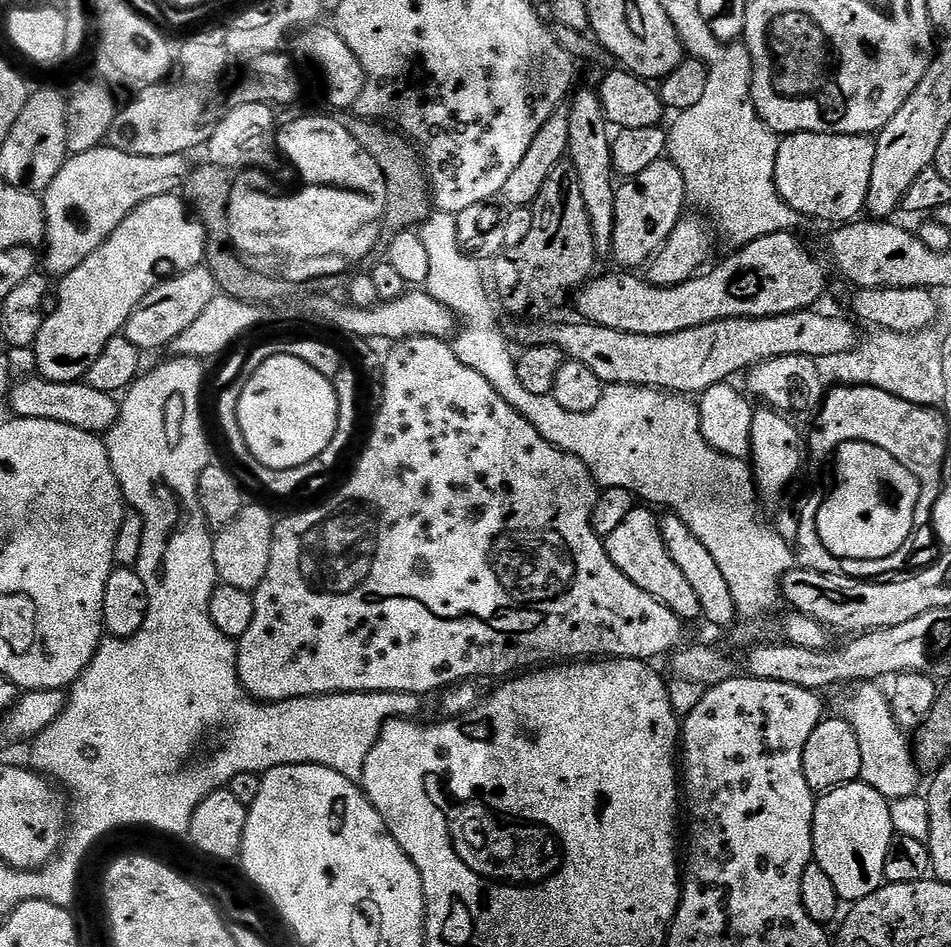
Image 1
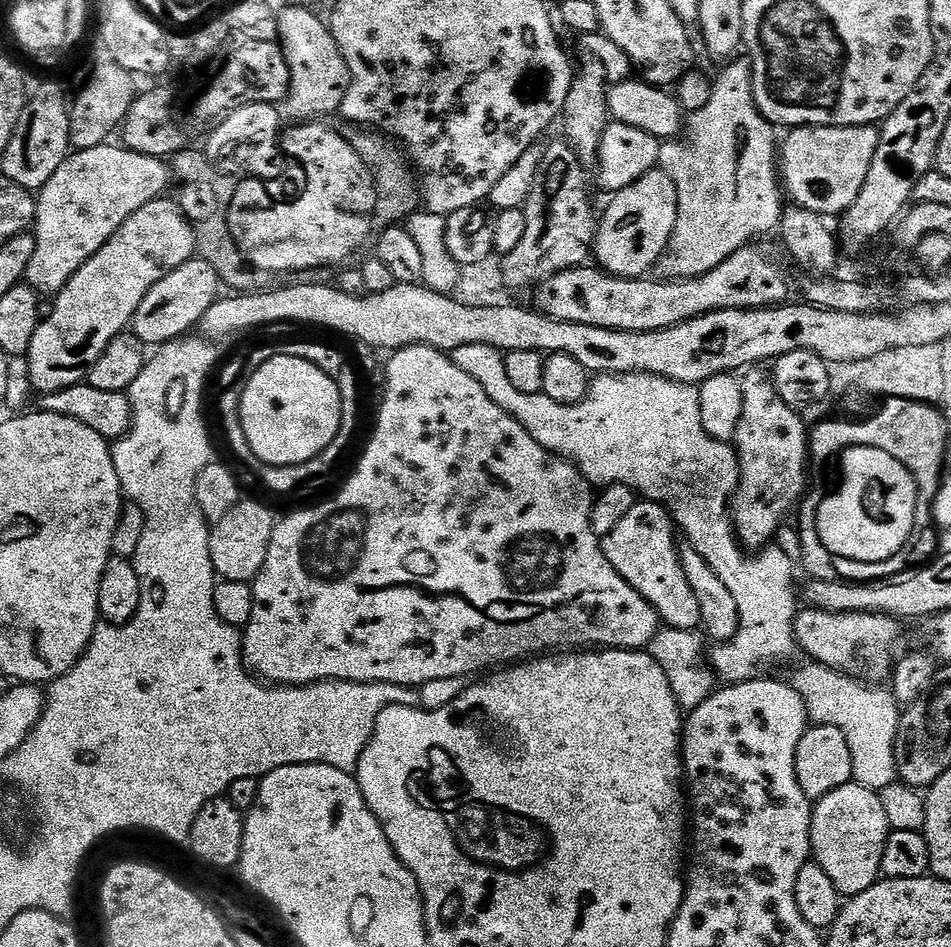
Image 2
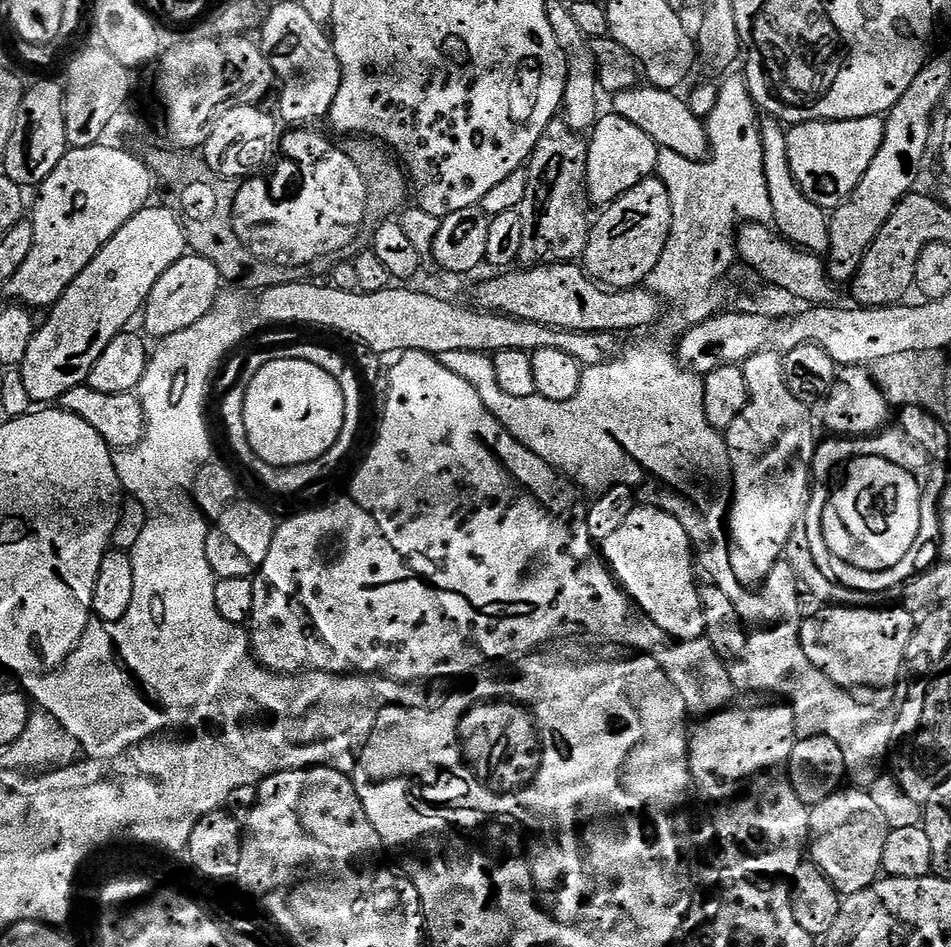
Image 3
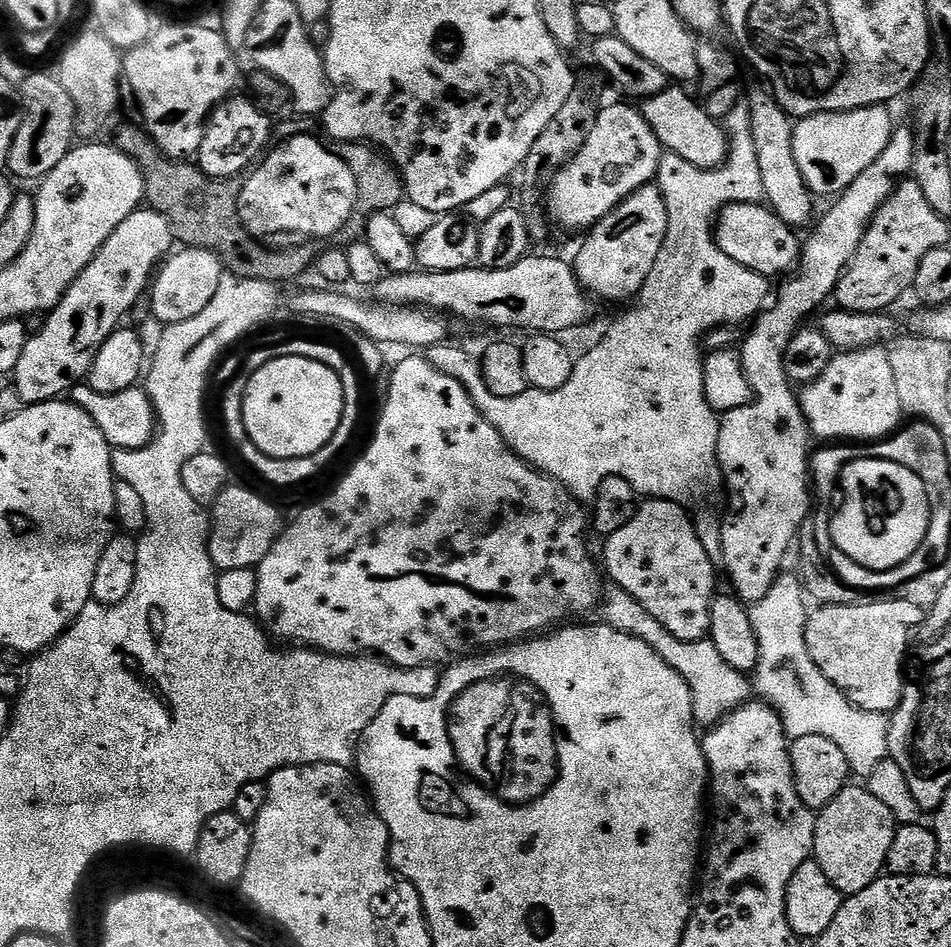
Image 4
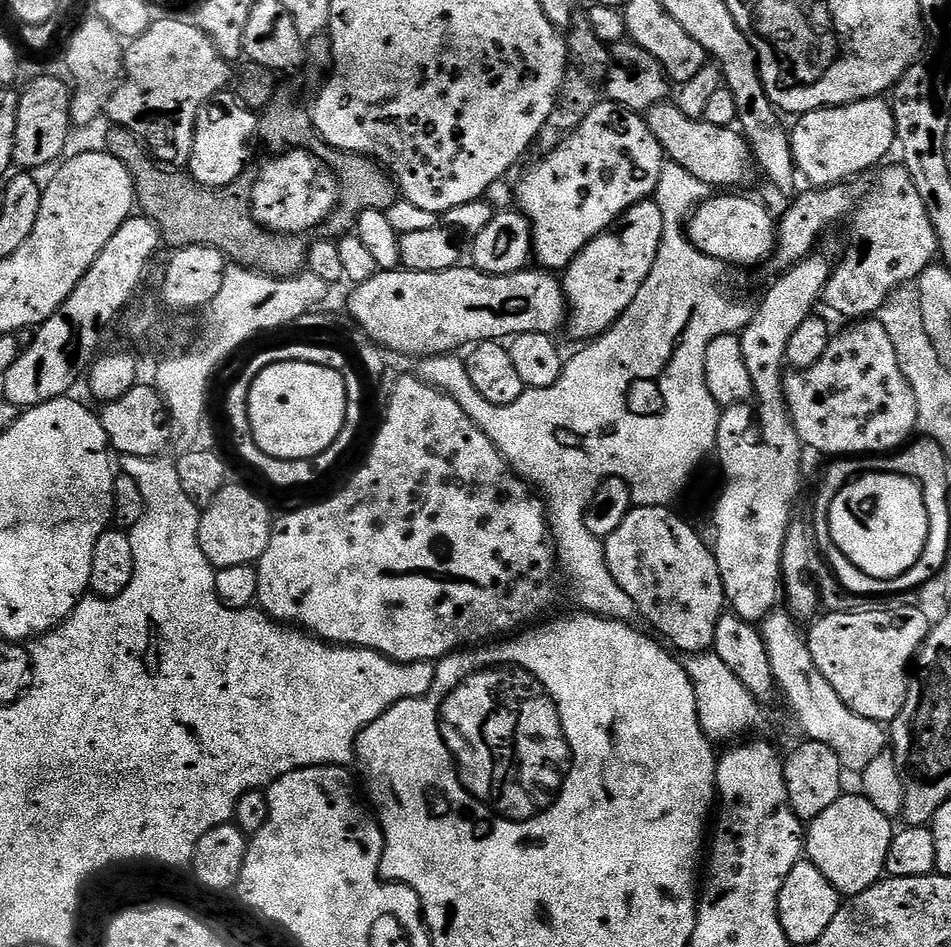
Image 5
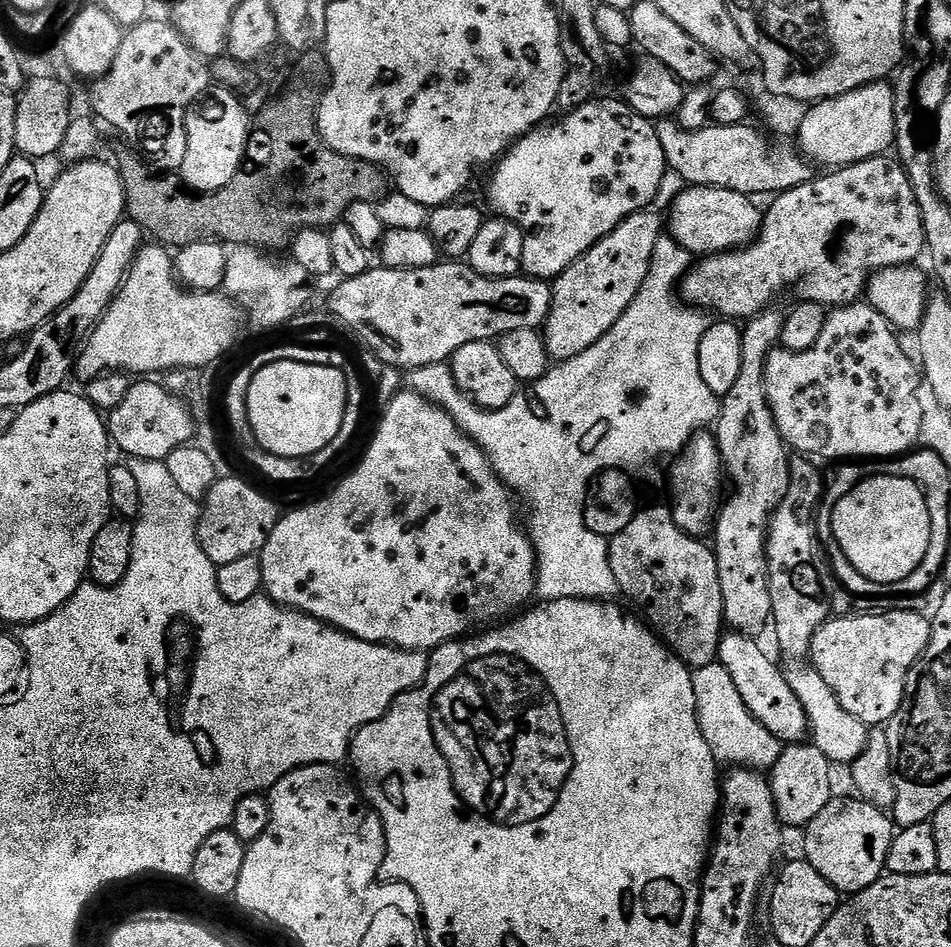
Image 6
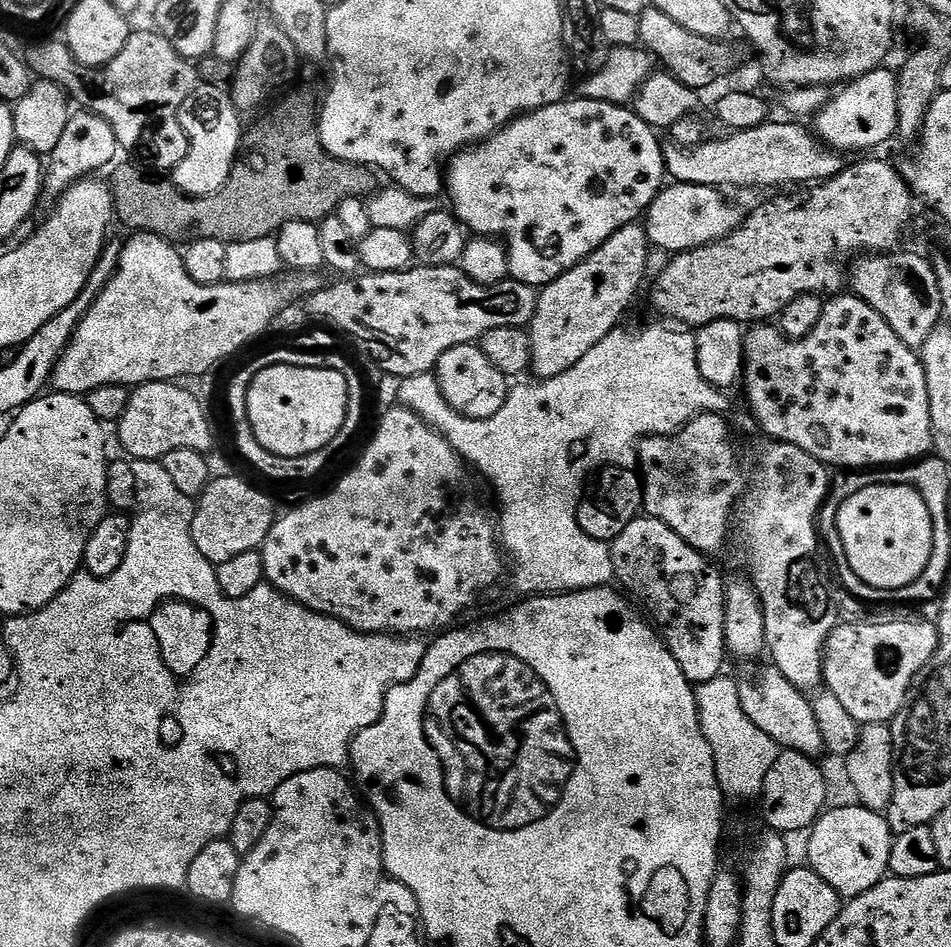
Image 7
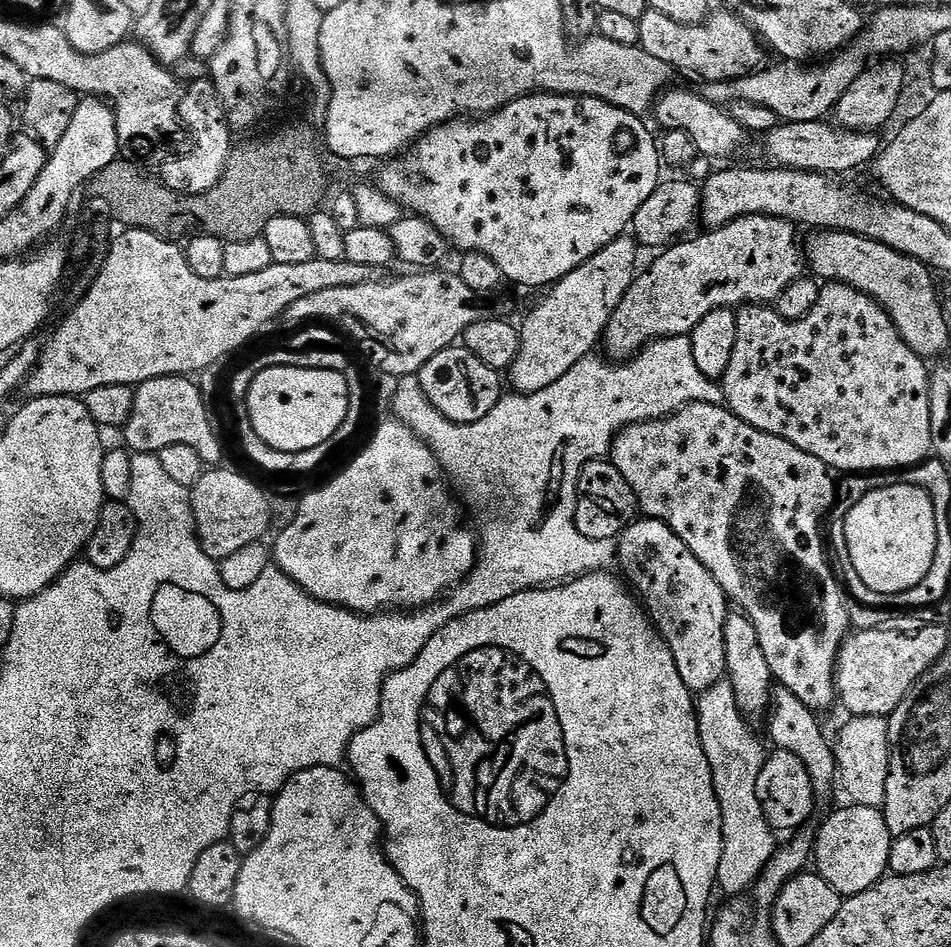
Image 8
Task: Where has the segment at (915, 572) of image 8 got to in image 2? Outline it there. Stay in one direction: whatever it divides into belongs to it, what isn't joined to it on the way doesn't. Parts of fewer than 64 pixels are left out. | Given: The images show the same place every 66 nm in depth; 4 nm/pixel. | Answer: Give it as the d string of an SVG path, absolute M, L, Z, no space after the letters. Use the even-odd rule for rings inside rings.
M866 446L848 448L840 453L840 485L836 492L829 491L821 504L815 505L817 510L817 534L821 544L832 557L841 556L867 564L880 564L897 556L913 539L914 514L916 513L916 483L898 462L898 458L890 458L886 450L874 450Z

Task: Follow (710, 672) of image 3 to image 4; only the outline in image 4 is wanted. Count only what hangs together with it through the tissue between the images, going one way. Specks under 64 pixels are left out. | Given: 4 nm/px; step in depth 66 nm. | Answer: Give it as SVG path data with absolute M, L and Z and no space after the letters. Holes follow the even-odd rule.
M615 586L609 587L609 589L598 608L598 612L604 615L601 616L603 623L610 625L622 634L630 634L634 638L646 642L646 646L650 646L650 650L654 650L654 654L658 654L658 658L662 658L662 662L674 666L674 670L678 670L678 674L682 674L686 686L690 686L692 719L701 729L711 728L712 725L720 723L724 717L729 716L735 708L749 703L754 692L749 677L724 664L722 654L716 652L711 640L707 638L683 640L669 636L664 627L639 602L632 599L630 594L626 594L621 588Z

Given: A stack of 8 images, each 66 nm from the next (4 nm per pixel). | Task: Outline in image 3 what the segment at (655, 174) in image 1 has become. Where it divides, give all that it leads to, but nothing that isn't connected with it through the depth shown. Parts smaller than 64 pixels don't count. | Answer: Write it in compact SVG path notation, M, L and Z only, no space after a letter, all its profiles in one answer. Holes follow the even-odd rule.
M658 178L639 180L633 188L626 190L617 200L603 209L600 217L595 217L590 228L588 245L582 257L583 267L593 280L613 289L635 288L643 285L648 275L658 266L658 258L662 258L662 250L666 250L666 238L670 234L670 194L666 186Z

